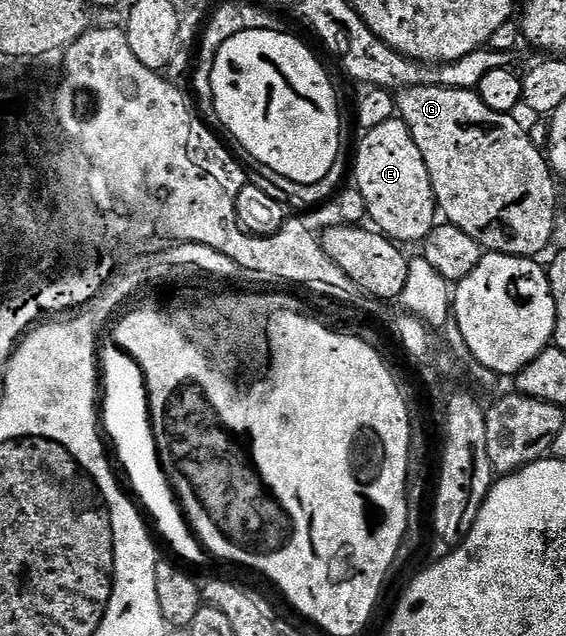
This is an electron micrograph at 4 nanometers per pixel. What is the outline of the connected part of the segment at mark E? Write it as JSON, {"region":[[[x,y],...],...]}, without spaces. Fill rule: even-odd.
{"region":[[[392,119],[365,132],[354,157],[353,184],[364,197],[369,224],[395,243],[425,241],[435,227],[434,213],[436,217],[439,208],[432,191],[432,179],[428,179],[428,167],[424,167],[424,155],[420,155],[412,131],[408,131],[401,119]]]}

